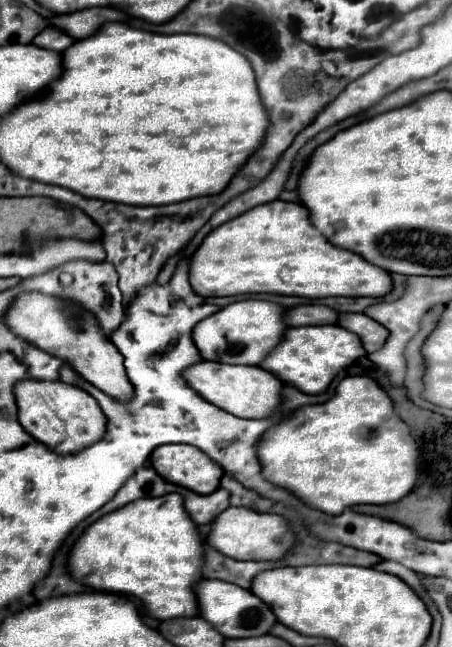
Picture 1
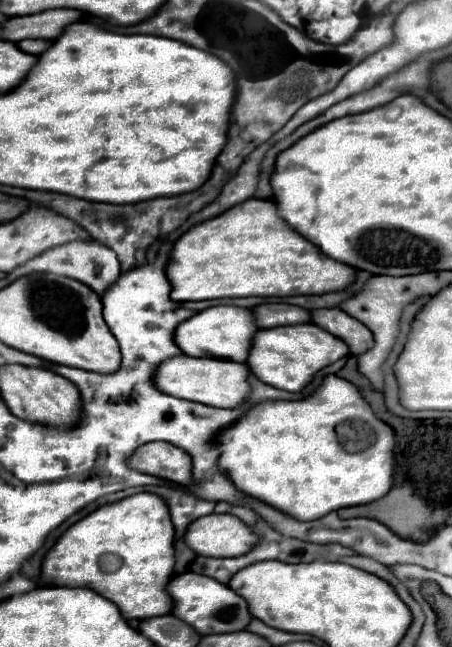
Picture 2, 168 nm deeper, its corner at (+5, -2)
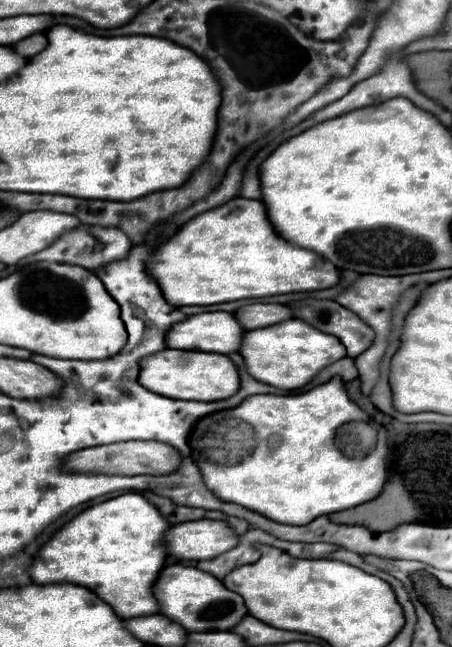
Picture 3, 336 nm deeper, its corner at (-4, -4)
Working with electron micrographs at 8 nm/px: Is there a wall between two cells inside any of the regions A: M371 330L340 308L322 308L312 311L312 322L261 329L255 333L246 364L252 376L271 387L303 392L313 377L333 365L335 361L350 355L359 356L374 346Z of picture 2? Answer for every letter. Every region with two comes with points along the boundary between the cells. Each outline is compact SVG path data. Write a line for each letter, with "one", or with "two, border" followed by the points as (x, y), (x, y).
A: two, border (311, 322), (341, 339), (347, 345), (350, 354)

